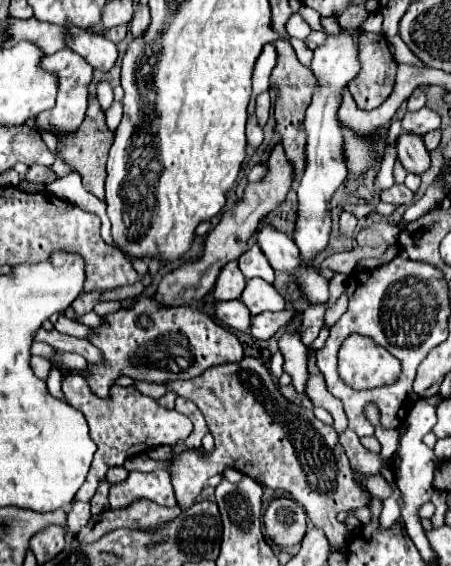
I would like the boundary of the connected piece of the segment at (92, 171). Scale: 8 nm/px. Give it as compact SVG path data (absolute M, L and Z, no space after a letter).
M90 94L90 98L88 98L86 118L80 124L80 128L76 130L76 136L58 136L58 142L60 142L60 148L56 150L56 156L60 156L72 170L76 170L82 176L82 184L84 184L84 188L88 192L92 192L94 196L104 200L106 158L108 158L108 150L110 150L110 146L114 142L114 134L108 130L104 112L102 112L102 108L100 108L94 94Z

